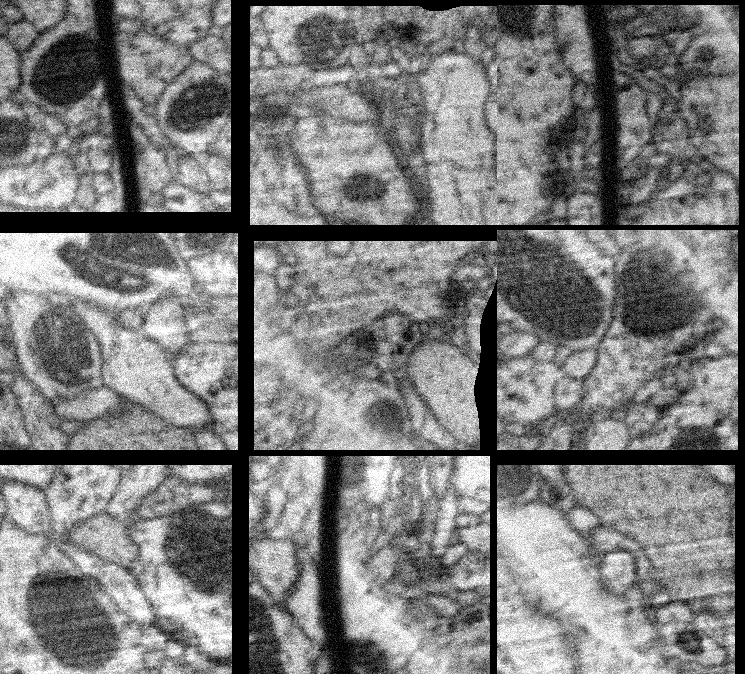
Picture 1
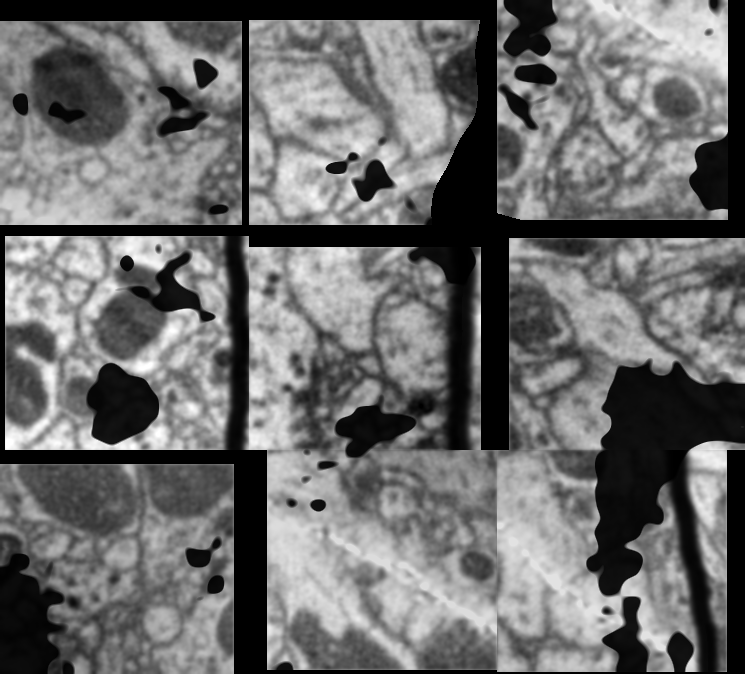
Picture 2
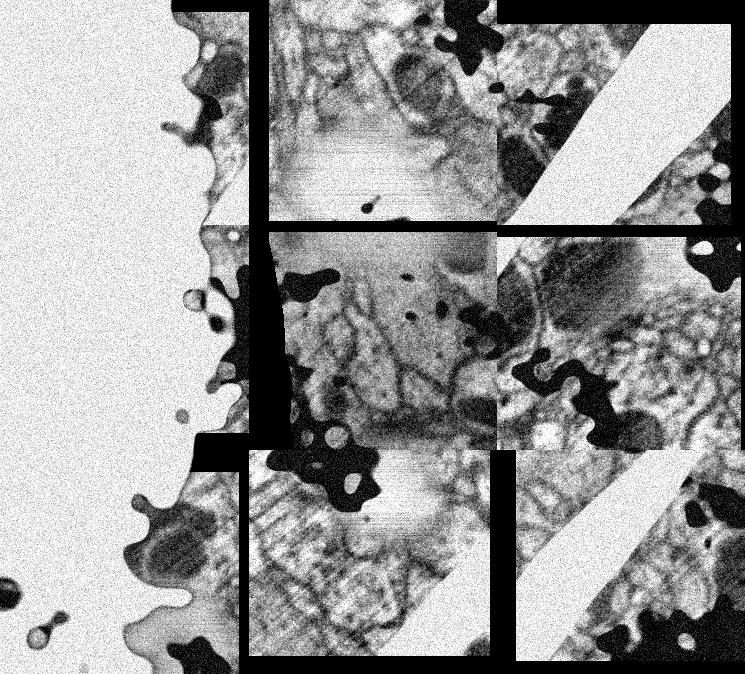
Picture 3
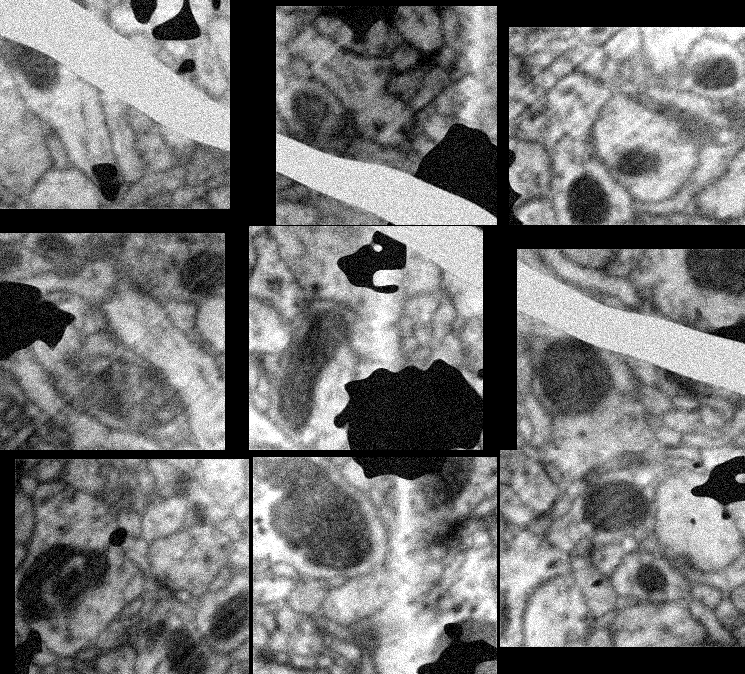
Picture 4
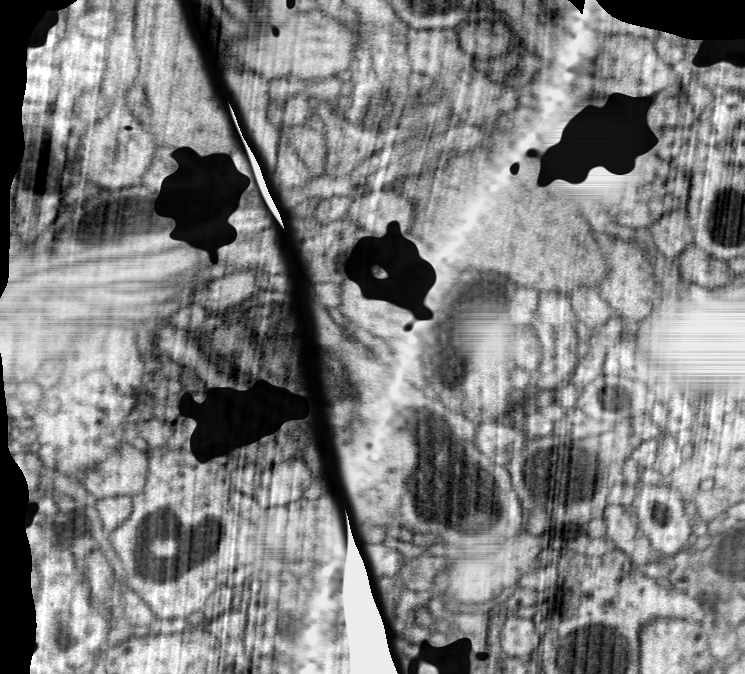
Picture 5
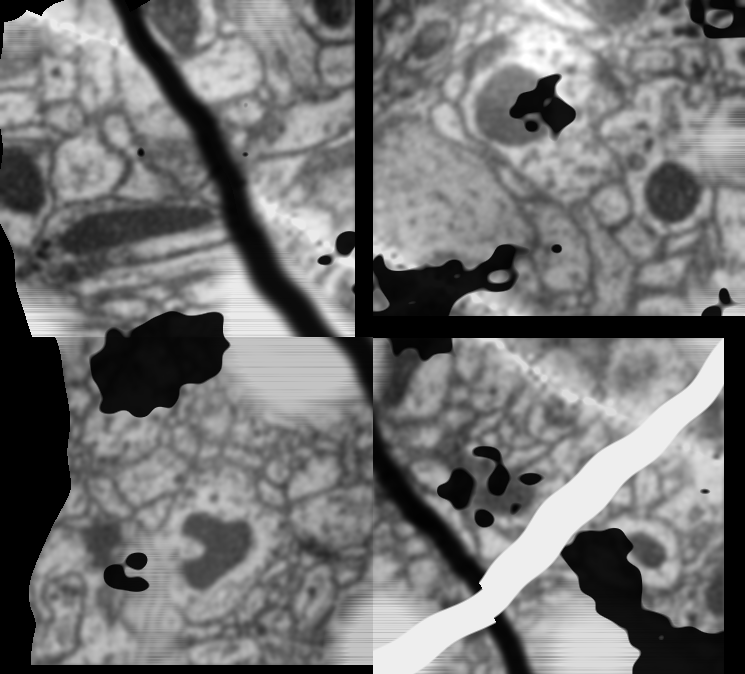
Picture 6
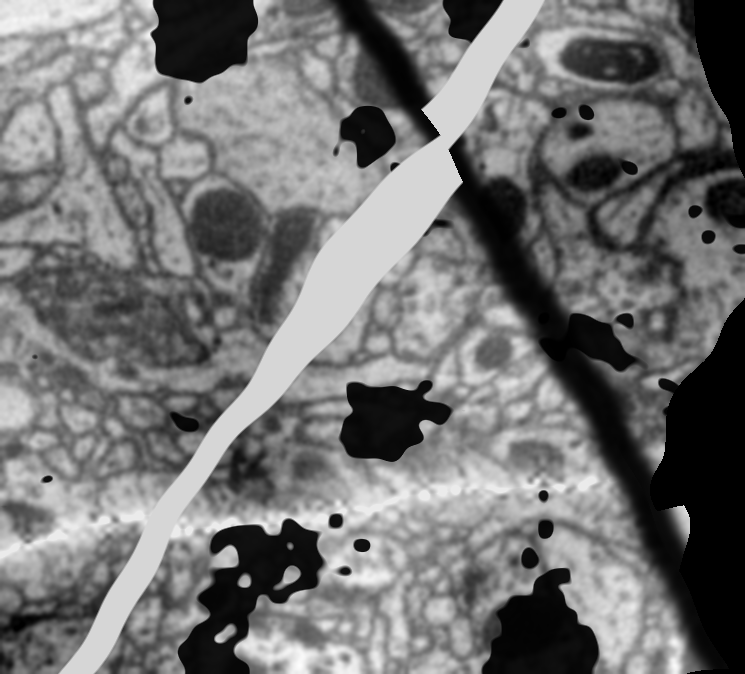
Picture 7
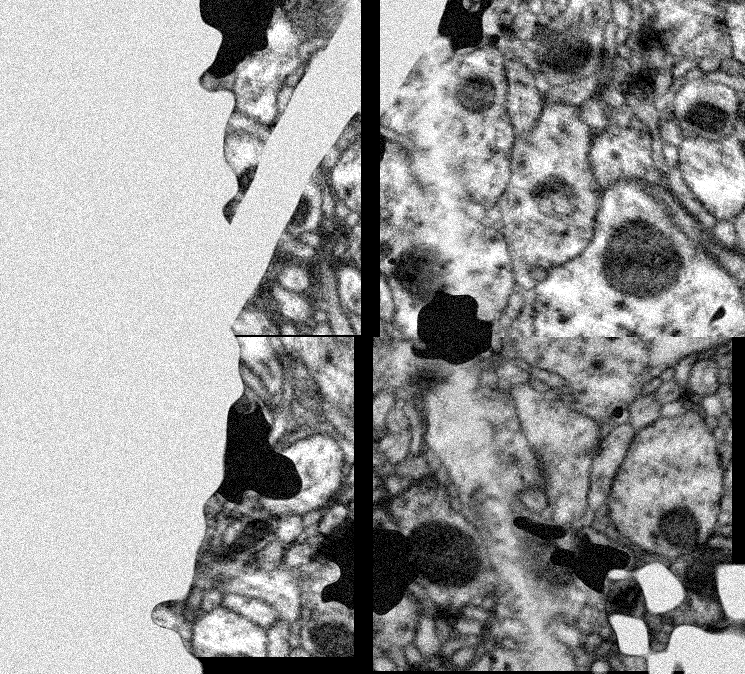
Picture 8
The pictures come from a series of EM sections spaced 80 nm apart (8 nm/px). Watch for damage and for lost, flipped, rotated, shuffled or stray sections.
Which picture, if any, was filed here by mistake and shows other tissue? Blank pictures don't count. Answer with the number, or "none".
8

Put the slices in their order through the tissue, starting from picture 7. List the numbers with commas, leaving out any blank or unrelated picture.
7, 6, 5, 4, 3, 2, 1

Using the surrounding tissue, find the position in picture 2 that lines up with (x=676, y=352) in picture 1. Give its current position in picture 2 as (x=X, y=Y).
(x=213, y=532)

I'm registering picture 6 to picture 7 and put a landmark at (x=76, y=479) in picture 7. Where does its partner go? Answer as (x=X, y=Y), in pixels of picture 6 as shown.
(x=269, y=495)

